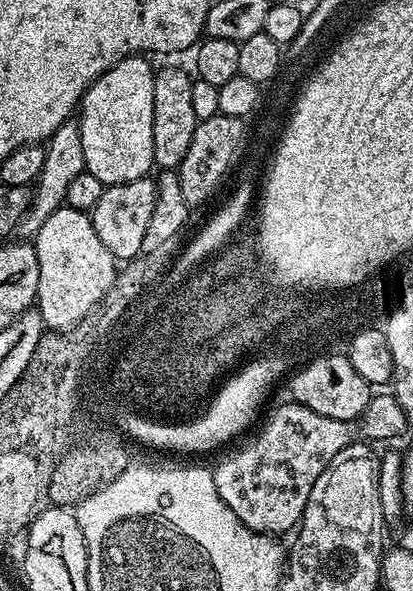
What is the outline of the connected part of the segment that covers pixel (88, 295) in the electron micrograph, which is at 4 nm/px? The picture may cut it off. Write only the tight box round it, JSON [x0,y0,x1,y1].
[33,207,117,331]

